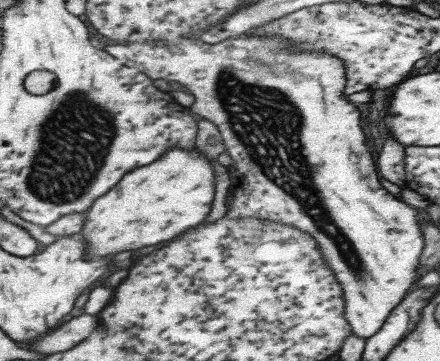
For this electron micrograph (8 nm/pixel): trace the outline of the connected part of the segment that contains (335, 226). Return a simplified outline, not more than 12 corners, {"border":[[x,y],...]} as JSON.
{"border":[[282,38],[106,46],[218,128],[226,216],[308,232],[364,342],[416,282],[344,66]]}

